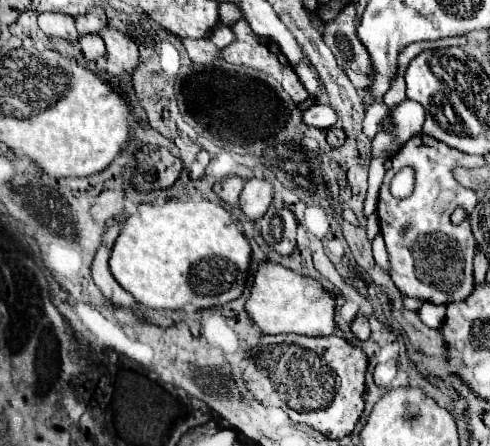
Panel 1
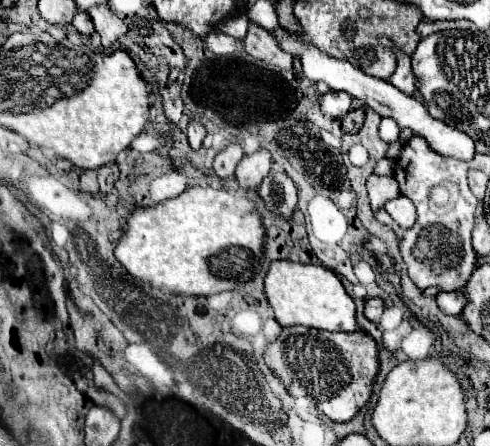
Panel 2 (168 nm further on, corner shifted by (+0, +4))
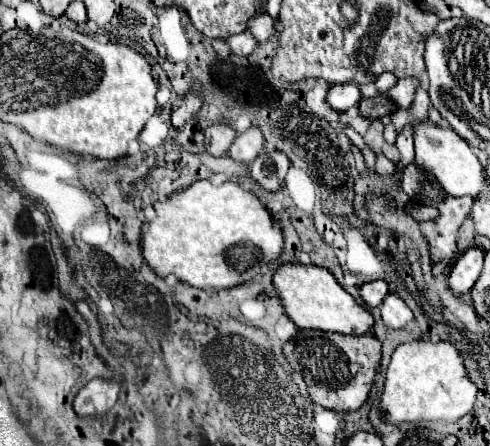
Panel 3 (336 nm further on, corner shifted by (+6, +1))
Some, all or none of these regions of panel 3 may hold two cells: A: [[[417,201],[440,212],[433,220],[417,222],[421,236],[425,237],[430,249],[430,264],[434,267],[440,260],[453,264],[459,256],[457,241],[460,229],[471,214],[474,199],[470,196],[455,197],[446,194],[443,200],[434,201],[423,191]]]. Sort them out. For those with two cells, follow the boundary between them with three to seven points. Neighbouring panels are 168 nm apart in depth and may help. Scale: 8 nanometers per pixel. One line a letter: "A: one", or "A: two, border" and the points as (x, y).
A: one

